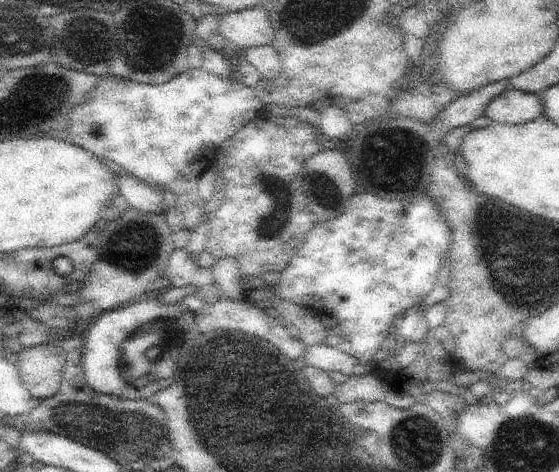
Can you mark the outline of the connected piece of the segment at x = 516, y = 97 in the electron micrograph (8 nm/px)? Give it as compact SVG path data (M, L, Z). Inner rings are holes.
M509 85L486 106L484 116L501 124L518 125L535 120L543 112L542 97Z

